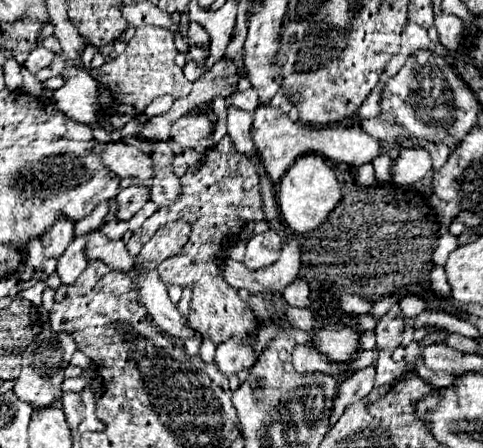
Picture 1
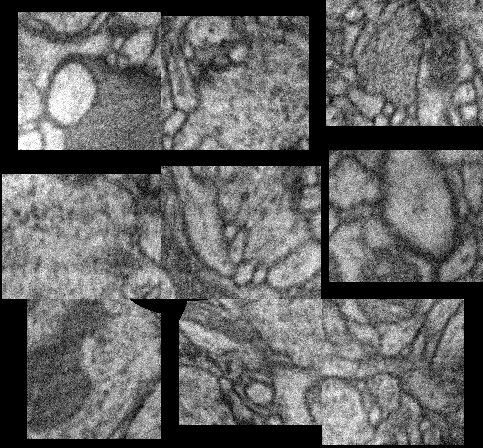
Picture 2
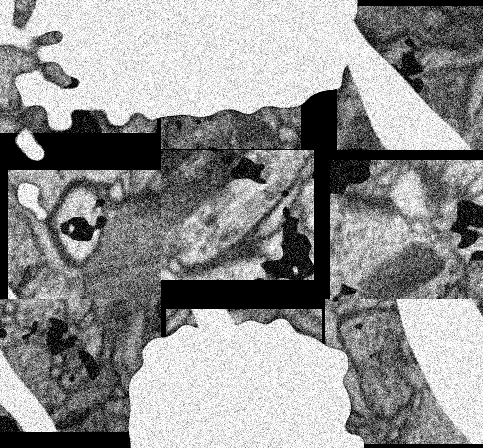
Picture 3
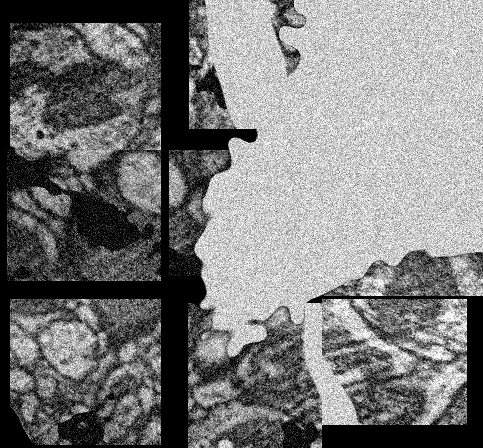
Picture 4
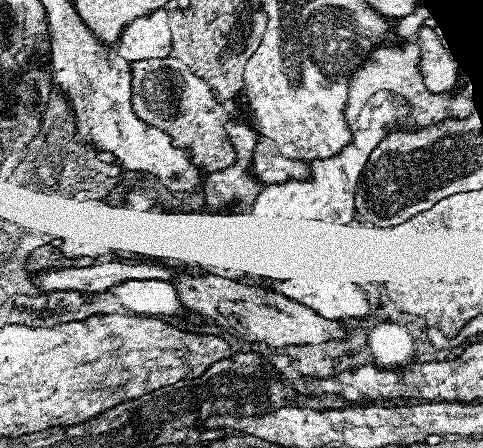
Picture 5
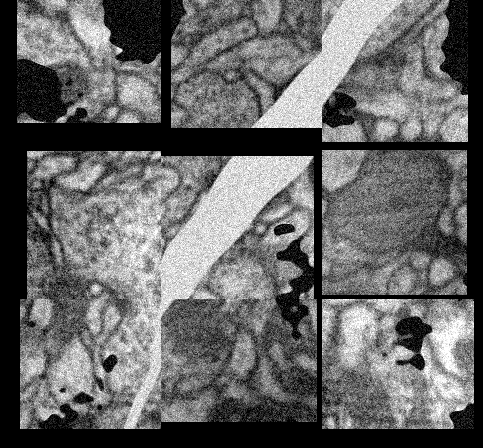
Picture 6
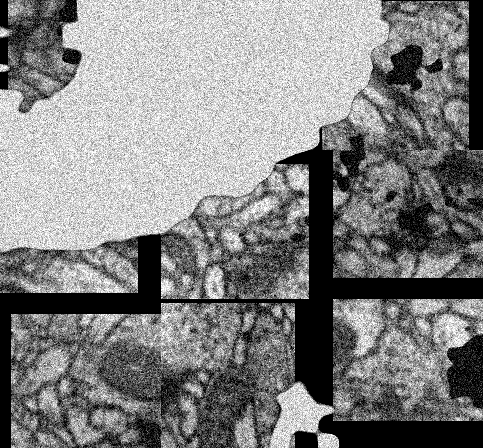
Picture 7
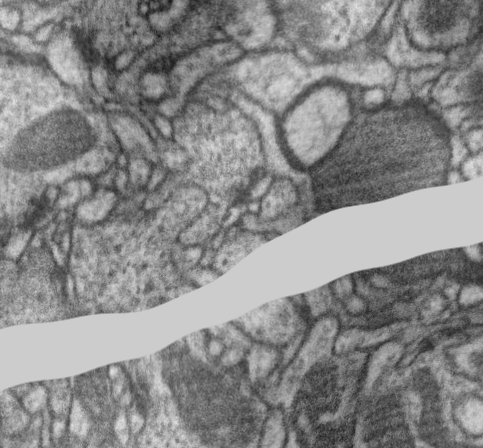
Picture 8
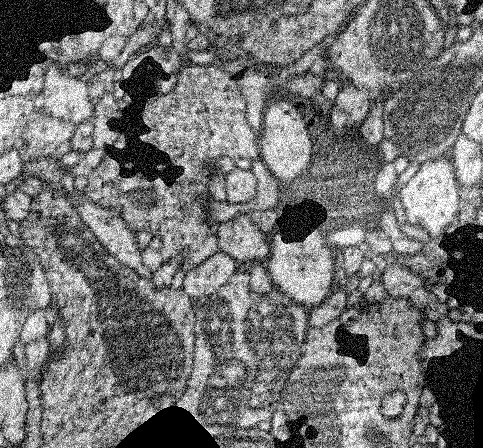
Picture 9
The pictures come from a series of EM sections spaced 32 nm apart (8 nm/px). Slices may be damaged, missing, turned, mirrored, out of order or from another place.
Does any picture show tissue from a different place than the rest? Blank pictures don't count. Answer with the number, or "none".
5

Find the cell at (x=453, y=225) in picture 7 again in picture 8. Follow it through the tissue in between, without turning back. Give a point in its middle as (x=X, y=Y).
(x=46, y=33)

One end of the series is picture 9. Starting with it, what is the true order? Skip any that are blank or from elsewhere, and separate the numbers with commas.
9, 2, 4, 1, 3, 8, 6, 7

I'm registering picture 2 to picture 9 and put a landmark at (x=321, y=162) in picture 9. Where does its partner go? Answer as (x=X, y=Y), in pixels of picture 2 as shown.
(x=106, y=100)

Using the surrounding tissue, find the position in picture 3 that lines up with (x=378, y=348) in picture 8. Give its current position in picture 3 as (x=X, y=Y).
(x=475, y=71)

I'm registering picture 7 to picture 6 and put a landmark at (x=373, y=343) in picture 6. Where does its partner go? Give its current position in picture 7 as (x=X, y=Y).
(x=436, y=343)

